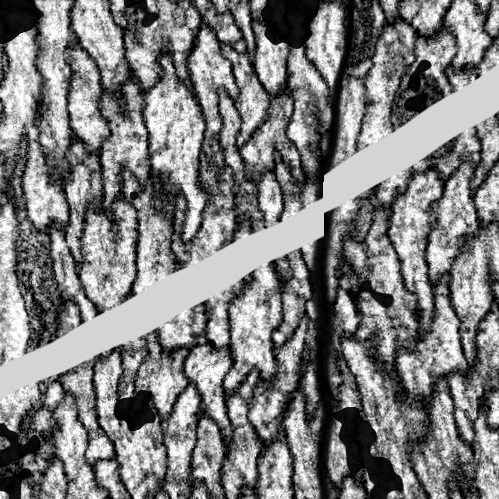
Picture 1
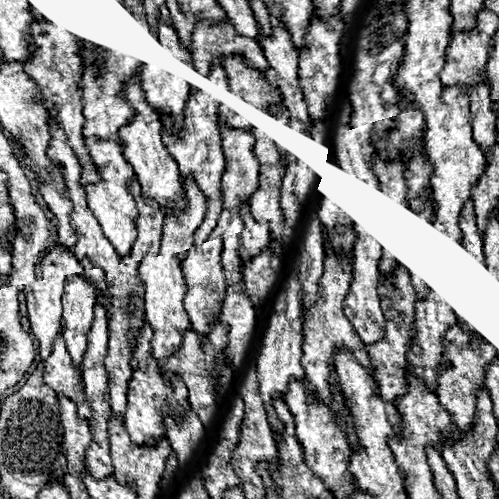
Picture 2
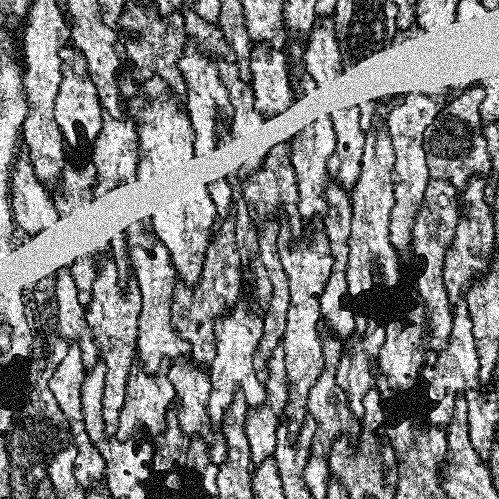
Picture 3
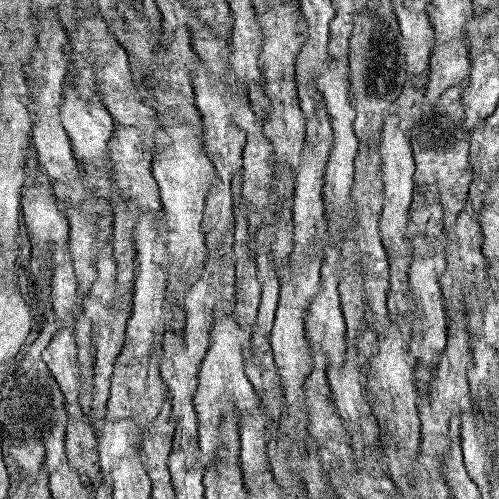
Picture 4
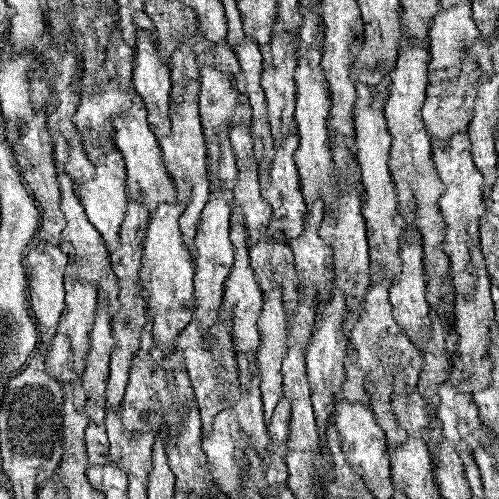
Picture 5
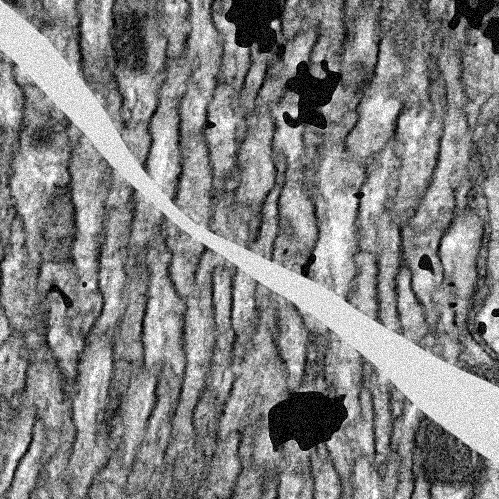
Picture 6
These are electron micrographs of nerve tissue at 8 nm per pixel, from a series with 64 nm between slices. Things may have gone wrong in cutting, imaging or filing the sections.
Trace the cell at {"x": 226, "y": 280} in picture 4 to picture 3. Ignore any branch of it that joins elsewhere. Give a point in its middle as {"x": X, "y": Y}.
{"x": 194, "y": 307}

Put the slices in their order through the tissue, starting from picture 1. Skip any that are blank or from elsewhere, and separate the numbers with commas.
1, 3, 4, 6, 2, 5

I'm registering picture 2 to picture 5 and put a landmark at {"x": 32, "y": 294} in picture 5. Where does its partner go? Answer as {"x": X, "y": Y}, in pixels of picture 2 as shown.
{"x": 30, "y": 310}

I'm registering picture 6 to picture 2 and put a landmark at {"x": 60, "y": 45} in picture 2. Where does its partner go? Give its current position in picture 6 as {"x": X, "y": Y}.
{"x": 439, "y": 11}

